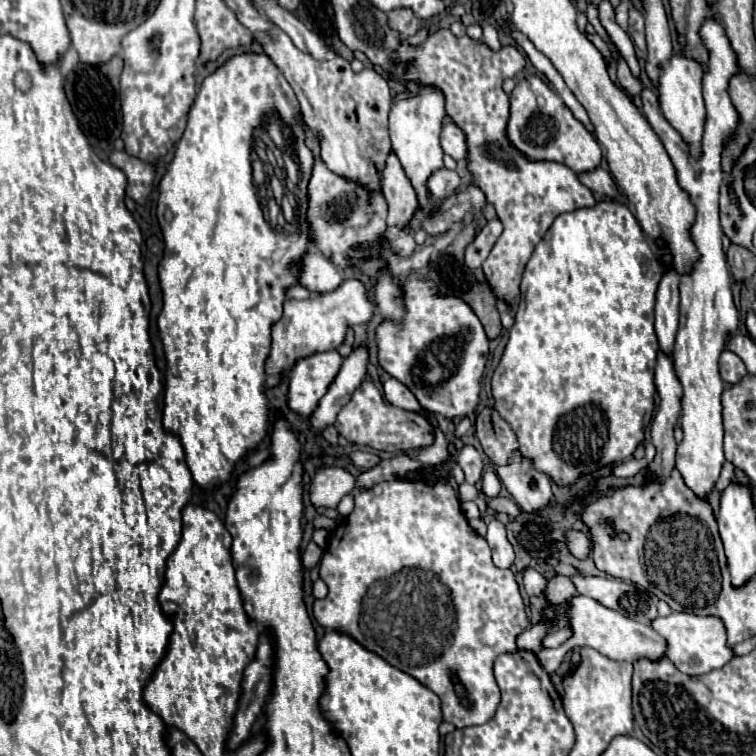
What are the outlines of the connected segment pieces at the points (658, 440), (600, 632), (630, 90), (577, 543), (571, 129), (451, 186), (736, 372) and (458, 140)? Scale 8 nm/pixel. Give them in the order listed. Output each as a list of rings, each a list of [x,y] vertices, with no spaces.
[[[657,352],[657,366],[655,366],[655,388],[661,396],[661,402],[659,402],[659,408],[655,412],[655,418],[651,422],[651,438],[653,438],[653,444],[657,446],[657,456],[651,464],[651,478],[665,478],[665,474],[669,474],[669,470],[675,466],[675,438],[673,438],[673,428],[679,420],[679,414],[681,414],[681,398],[683,398],[683,388],[681,388],[681,382],[675,374],[675,368],[673,368],[673,358],[671,354],[665,354],[665,352]]]
[[[575,596],[569,602],[569,608],[565,610],[569,616],[569,624],[573,628],[573,636],[561,644],[557,650],[555,648],[543,648],[537,658],[541,662],[544,670],[551,674],[554,673],[561,664],[563,656],[573,650],[573,648],[581,648],[581,646],[589,646],[599,650],[601,654],[605,654],[611,660],[627,660],[627,662],[637,662],[641,658],[647,658],[651,662],[659,662],[661,658],[665,658],[667,652],[667,642],[663,636],[659,636],[649,624],[641,624],[635,622],[623,614],[617,614],[615,610],[609,610],[605,606],[601,606],[597,600],[587,598],[587,596]]]
[[[622,56],[617,64],[617,81],[619,82],[619,86],[621,86],[627,94],[631,94],[631,96],[635,96],[635,94],[639,94],[639,92],[643,90],[641,80],[637,80],[637,78],[631,76],[631,72],[629,72],[629,68],[627,68],[627,64],[625,64]]]
[[[571,530],[571,532],[565,532],[563,536],[563,542],[567,546],[567,550],[579,558],[579,560],[585,560],[591,552],[591,542],[587,538],[587,534],[583,530]]]
[[[539,76],[523,78],[509,96],[509,120],[505,134],[515,150],[529,160],[551,160],[569,166],[573,172],[591,172],[601,164],[603,150],[595,136],[571,114],[557,92]]]
[[[441,168],[429,178],[427,184],[429,184],[429,190],[431,190],[433,198],[445,198],[461,184],[461,178],[459,178],[459,174],[455,170]]]
[[[725,350],[725,352],[721,354],[721,358],[719,358],[719,368],[721,368],[721,378],[723,378],[727,384],[737,384],[737,382],[747,374],[743,360],[741,360],[737,354],[729,352],[729,350]]]
[[[445,124],[443,132],[441,132],[441,148],[445,154],[449,154],[455,160],[461,160],[467,152],[467,142],[465,142],[465,134],[453,124]]]

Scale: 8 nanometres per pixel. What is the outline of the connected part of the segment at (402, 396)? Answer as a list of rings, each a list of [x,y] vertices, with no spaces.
[[[387,378],[387,380],[383,382],[383,394],[385,394],[387,402],[393,404],[393,406],[399,406],[399,408],[411,410],[411,412],[421,412],[421,410],[423,410],[423,408],[419,406],[417,398],[411,394],[411,390],[409,390],[405,384],[397,382],[395,378]]]

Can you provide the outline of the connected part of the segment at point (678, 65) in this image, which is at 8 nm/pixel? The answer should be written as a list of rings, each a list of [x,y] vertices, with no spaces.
[[[677,54],[677,56],[671,56],[667,66],[663,68],[661,78],[659,78],[659,88],[657,88],[663,116],[669,120],[669,124],[683,136],[683,140],[693,150],[697,150],[697,142],[701,142],[701,134],[705,126],[705,102],[701,94],[703,90],[701,78],[703,78],[701,64],[691,56]]]

